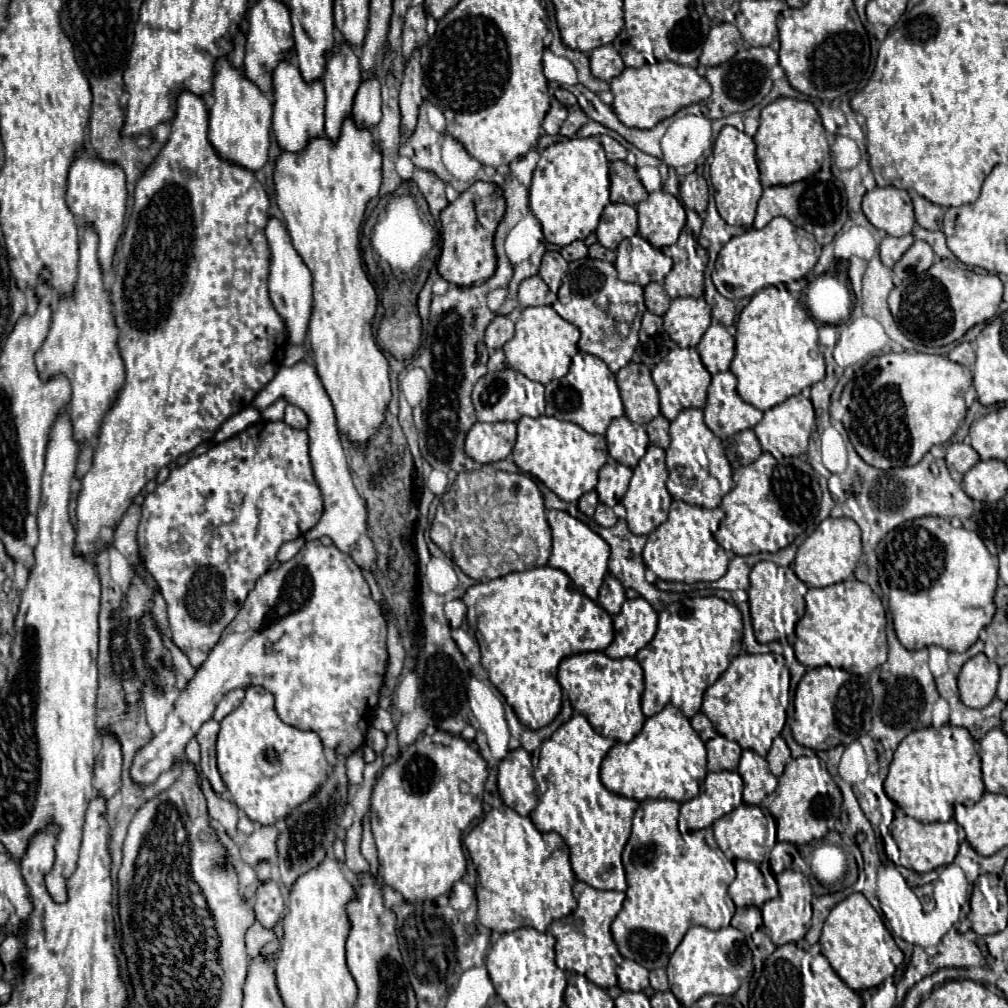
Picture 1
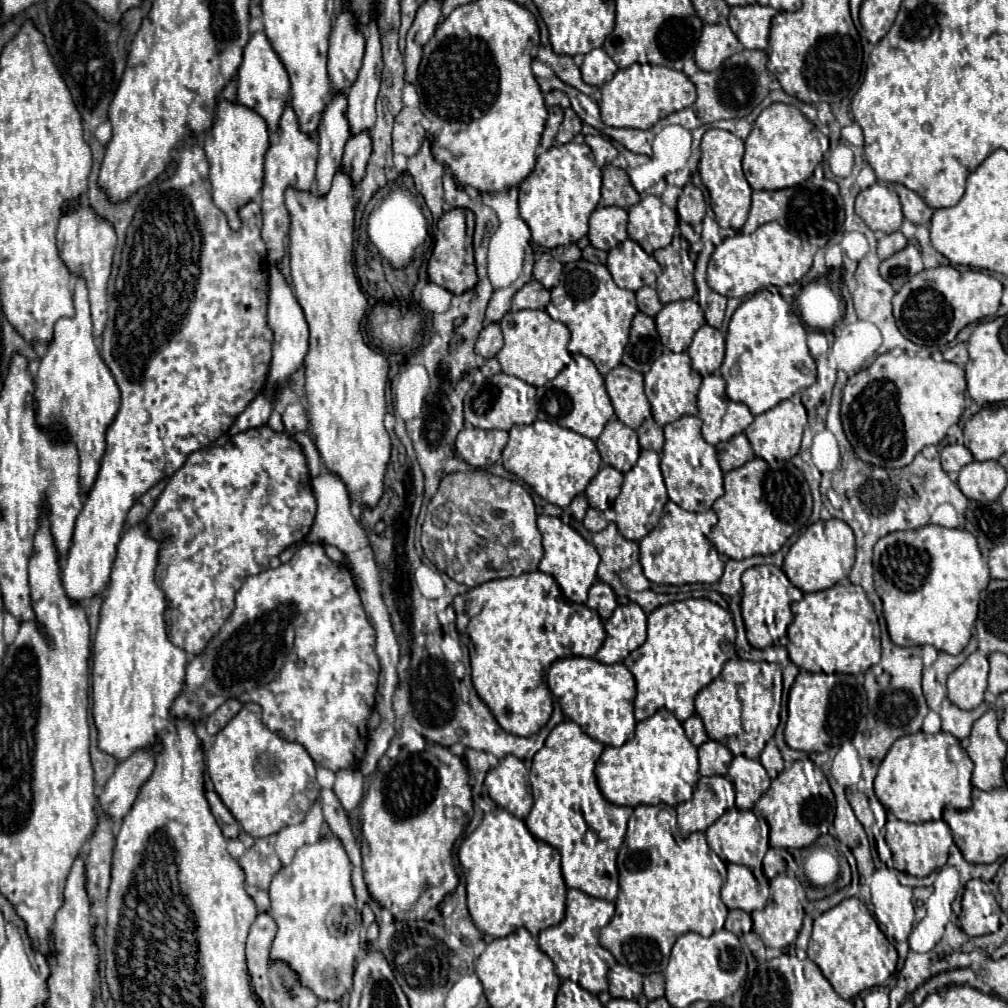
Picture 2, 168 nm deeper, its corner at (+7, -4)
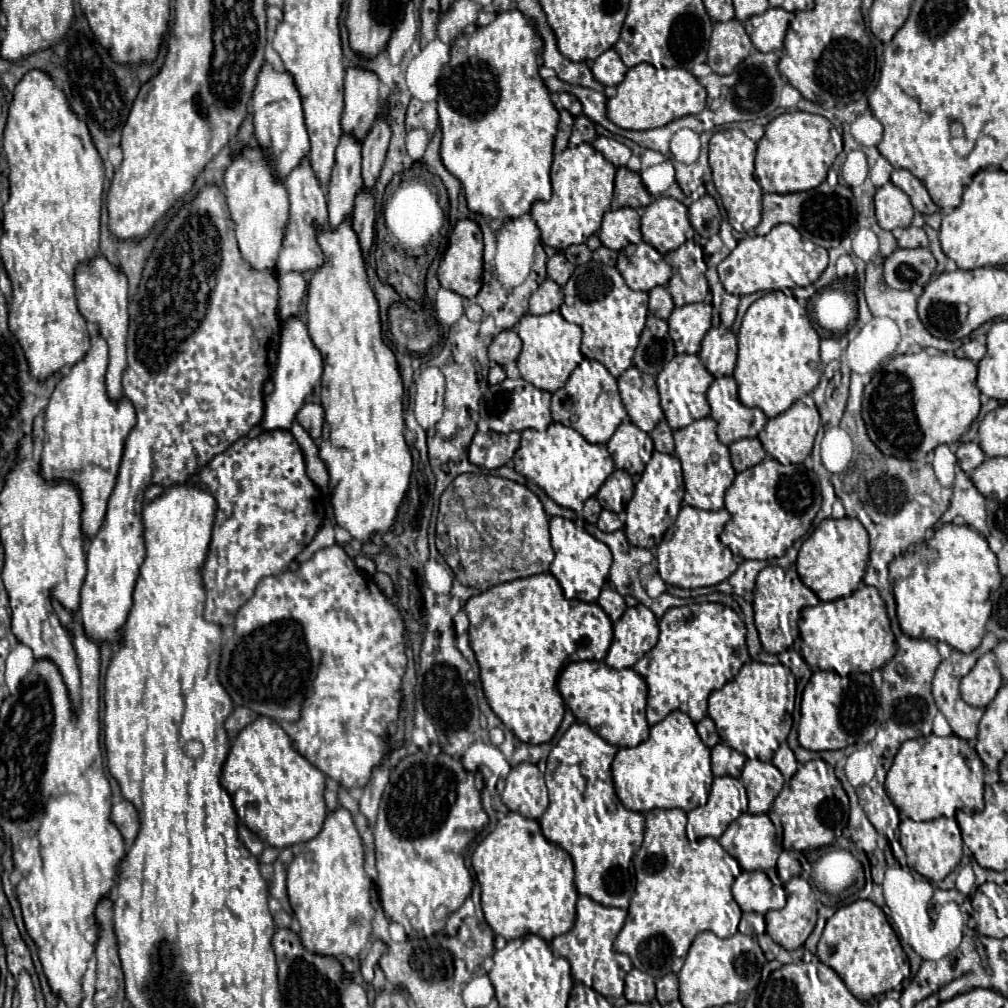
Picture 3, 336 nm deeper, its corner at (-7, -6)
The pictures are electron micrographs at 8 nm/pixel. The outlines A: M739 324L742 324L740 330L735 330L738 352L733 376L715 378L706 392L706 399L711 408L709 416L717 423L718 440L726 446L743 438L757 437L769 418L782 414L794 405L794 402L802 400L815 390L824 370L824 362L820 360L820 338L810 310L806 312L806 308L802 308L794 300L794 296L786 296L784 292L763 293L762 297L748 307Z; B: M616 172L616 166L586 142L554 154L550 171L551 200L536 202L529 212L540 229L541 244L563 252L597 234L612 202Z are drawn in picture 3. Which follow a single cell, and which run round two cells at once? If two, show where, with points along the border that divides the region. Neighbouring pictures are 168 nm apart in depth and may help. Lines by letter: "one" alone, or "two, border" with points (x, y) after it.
A: two, border (733, 376), (733, 380), (737, 385), (739, 399), (749, 407), (757, 407), (768, 419)
B: one

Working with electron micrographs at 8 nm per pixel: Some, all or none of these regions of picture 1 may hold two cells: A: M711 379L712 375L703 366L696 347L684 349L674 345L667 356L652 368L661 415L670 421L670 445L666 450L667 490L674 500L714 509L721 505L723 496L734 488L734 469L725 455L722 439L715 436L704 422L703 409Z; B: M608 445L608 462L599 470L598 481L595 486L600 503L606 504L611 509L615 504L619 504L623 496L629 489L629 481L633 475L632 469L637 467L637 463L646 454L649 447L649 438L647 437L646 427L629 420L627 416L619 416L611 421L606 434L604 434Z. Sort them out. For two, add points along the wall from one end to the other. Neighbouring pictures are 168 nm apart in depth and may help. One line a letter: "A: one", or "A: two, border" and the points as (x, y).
A: two, border (702, 409), (697, 407), (685, 408), (670, 421)
B: two, border (610, 457), (621, 463), (631, 469)

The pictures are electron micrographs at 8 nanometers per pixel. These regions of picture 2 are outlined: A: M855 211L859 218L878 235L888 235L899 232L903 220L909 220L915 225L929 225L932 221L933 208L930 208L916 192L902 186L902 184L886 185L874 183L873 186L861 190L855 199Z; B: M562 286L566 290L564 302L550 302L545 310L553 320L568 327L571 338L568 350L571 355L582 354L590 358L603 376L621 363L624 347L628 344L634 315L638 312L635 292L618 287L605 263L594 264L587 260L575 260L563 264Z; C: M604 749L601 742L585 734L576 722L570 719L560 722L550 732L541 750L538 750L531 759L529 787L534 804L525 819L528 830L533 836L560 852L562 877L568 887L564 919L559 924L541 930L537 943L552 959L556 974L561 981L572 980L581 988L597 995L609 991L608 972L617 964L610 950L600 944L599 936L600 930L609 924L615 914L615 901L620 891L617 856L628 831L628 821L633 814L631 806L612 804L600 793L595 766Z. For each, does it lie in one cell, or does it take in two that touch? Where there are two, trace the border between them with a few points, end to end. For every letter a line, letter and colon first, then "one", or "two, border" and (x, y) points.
A: two, border (889, 186), (898, 196), (904, 219)
B: one
C: two, border (568, 889), (575, 887), (589, 895), (607, 899), (614, 903)

